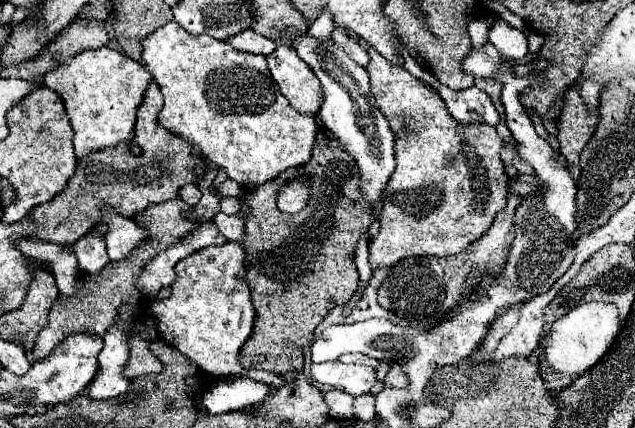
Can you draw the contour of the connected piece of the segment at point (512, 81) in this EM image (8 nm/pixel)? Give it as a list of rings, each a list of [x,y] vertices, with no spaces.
[[[492,44],[472,48],[470,54],[466,54],[466,60],[462,62],[464,74],[472,78],[488,76],[502,84],[502,104],[506,108],[506,124],[512,132],[516,150],[535,170],[535,175],[542,180],[540,190],[528,196],[516,212],[516,238],[512,242],[512,248],[508,252],[508,260],[502,272],[496,274],[494,284],[480,296],[472,294],[464,304],[456,308],[456,316],[446,318],[444,322],[438,322],[434,328],[402,328],[382,318],[356,322],[356,324],[328,326],[320,334],[320,338],[314,340],[312,362],[338,360],[338,356],[346,352],[362,352],[372,358],[398,362],[404,368],[406,376],[410,378],[408,394],[416,396],[418,390],[424,390],[424,386],[430,382],[432,374],[438,368],[456,364],[474,354],[474,350],[480,346],[482,338],[486,336],[500,308],[524,304],[530,298],[544,294],[570,268],[574,260],[574,250],[576,250],[576,238],[574,238],[576,218],[574,216],[576,216],[578,188],[576,188],[576,182],[570,178],[566,164],[562,162],[562,156],[556,154],[550,148],[550,144],[536,134],[532,120],[522,110],[522,104],[518,100],[520,90],[534,86],[536,83],[541,84],[545,82],[545,79],[534,73],[518,76],[512,68],[514,68],[514,60],[508,60],[506,56],[502,56]]]

